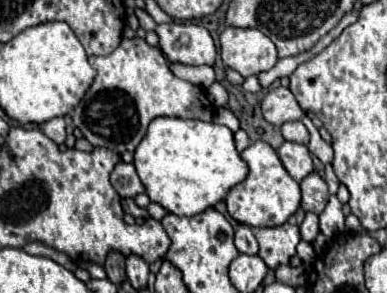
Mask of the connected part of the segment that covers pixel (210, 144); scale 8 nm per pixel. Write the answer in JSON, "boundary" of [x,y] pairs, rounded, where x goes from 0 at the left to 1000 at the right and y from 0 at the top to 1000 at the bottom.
{"boundary":[[[403,399],[362,481],[362,495],[346,515],[346,570],[357,584],[357,604],[367,631],[377,638],[377,666],[388,686],[419,700],[434,727],[450,734],[512,734],[543,706],[553,706],[563,686],[584,672],[584,659],[641,597],[641,563],[620,543],[599,447],[563,420],[527,420],[501,406],[460,406],[460,399]]]}

